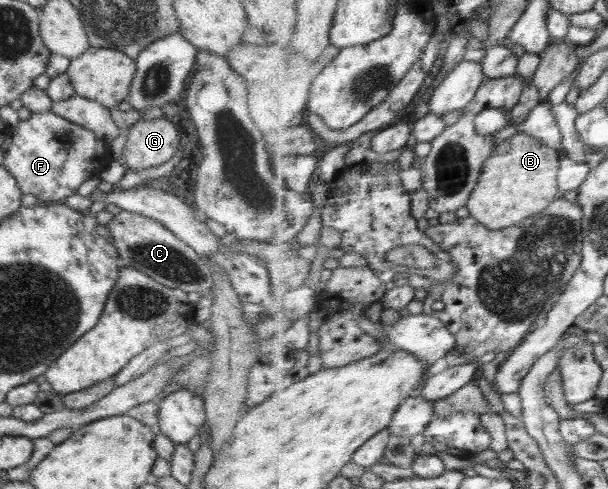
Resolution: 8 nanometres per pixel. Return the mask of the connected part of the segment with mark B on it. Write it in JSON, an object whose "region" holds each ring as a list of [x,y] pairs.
{"region":[[[526,132],[504,140],[487,161],[479,185],[468,202],[471,215],[490,229],[501,230],[550,208],[559,197],[561,155],[560,151]]]}

